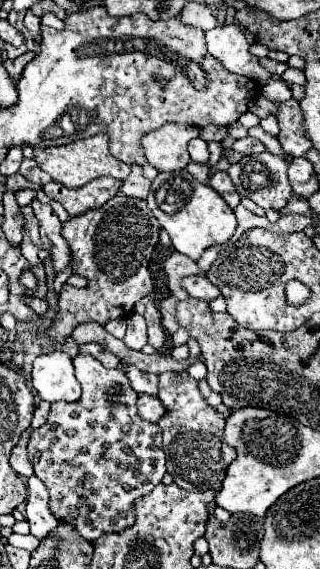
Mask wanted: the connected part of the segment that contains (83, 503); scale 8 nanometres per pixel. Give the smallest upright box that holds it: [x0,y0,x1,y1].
[27,355,165,543]

